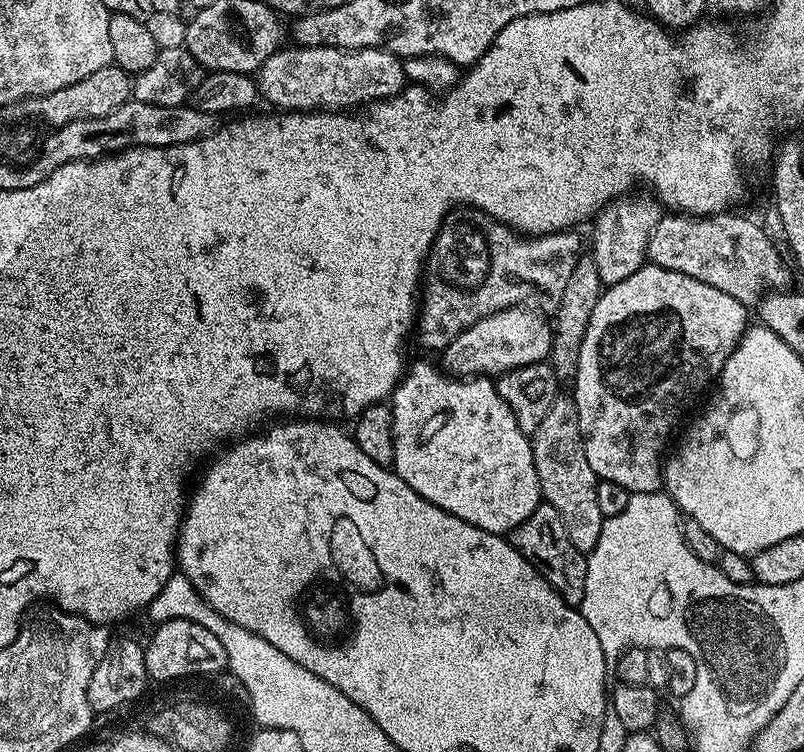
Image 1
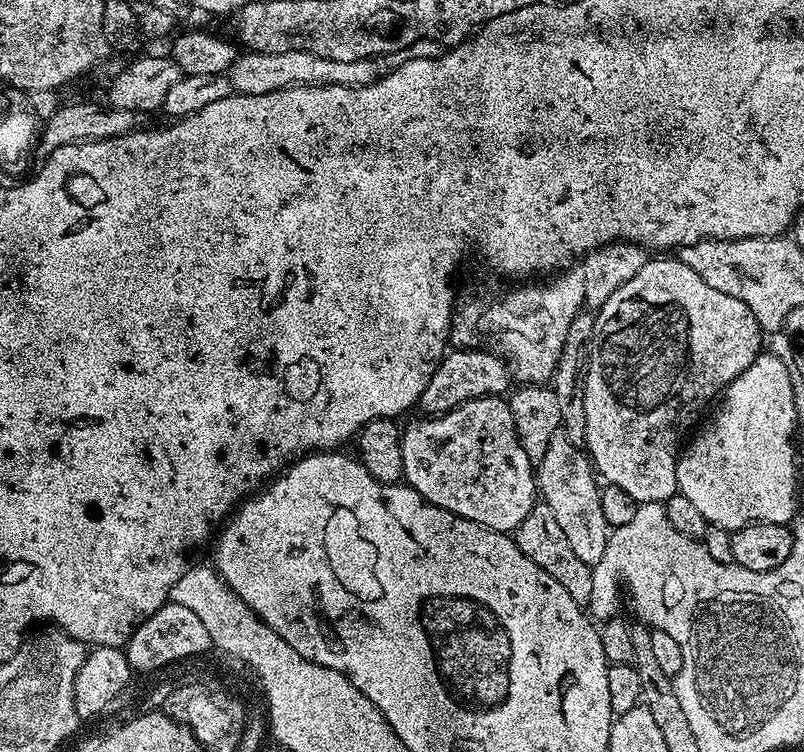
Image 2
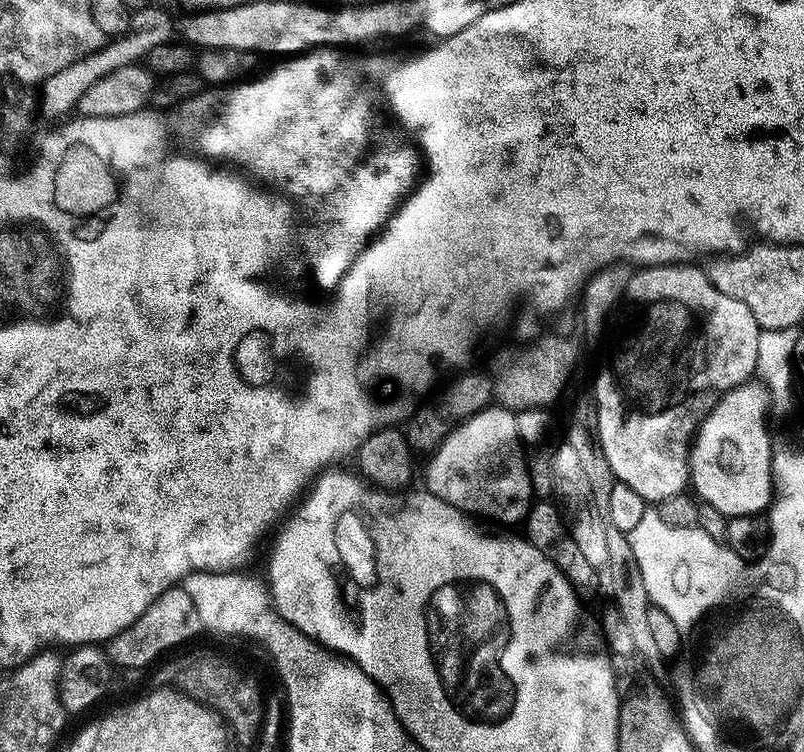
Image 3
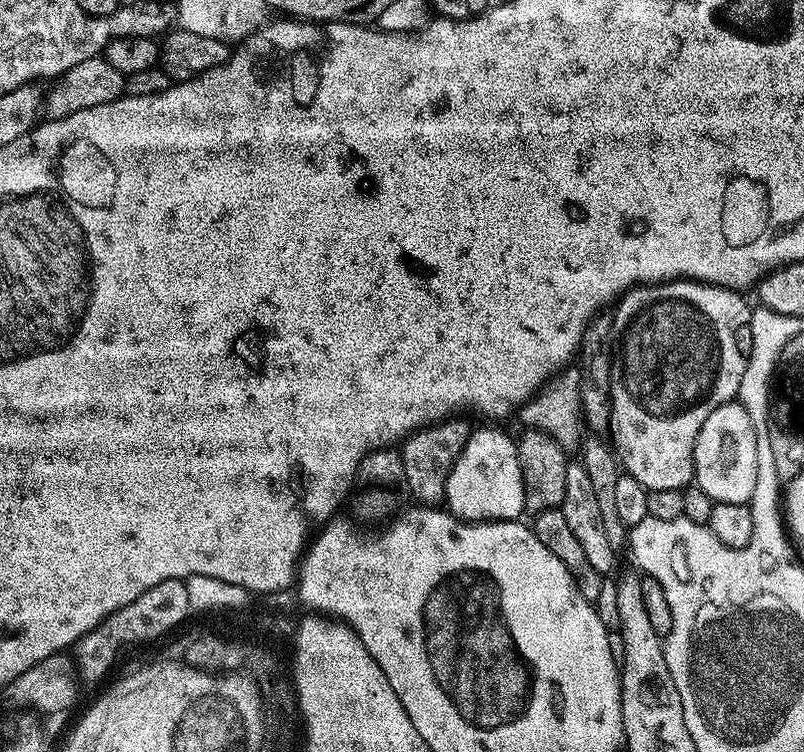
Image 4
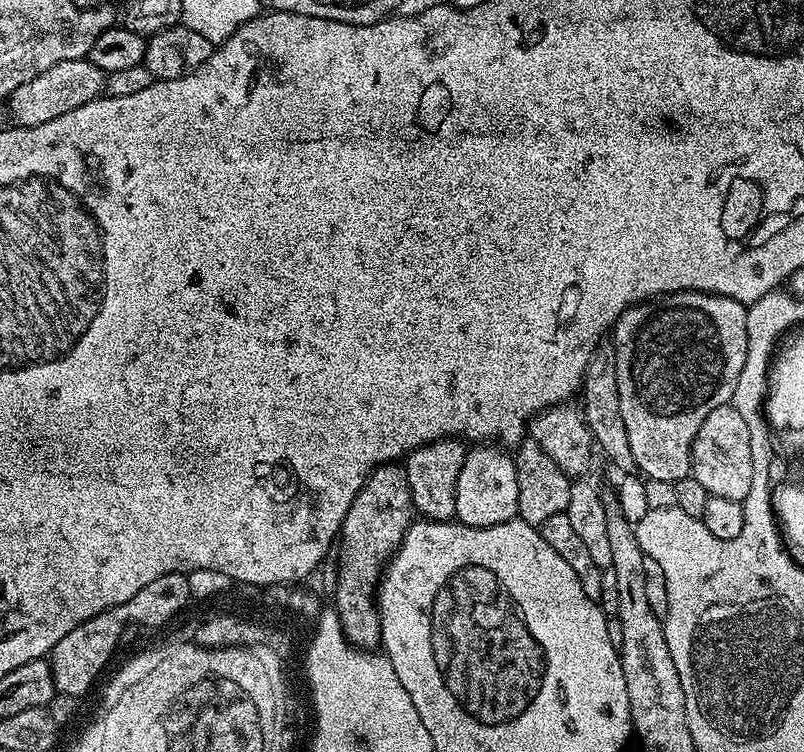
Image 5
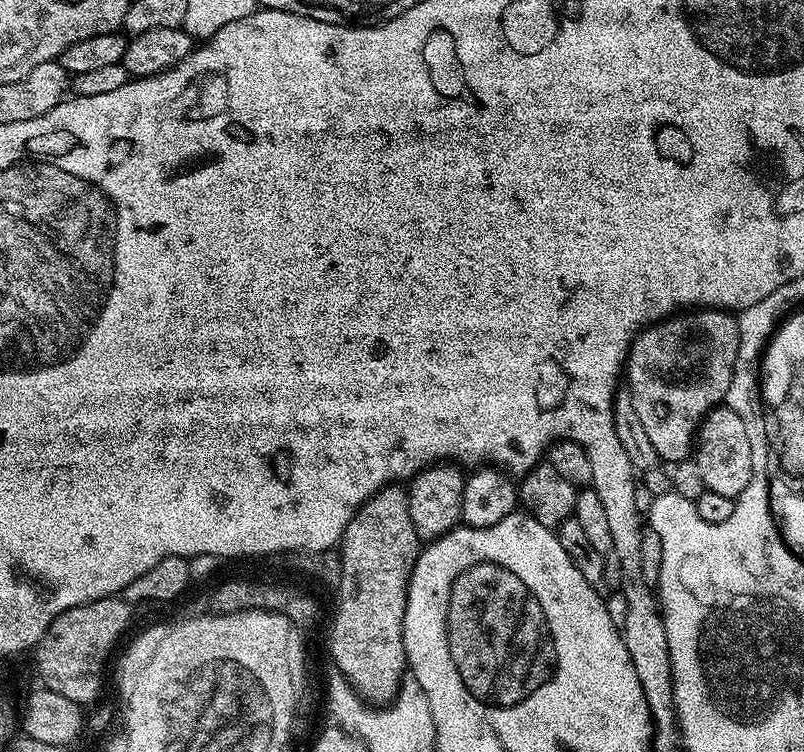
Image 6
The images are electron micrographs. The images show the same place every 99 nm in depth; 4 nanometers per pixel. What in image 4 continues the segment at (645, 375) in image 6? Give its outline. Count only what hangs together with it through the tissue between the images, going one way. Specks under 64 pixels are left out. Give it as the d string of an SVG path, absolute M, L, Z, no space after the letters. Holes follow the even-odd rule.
M677 278L662 284L629 288L615 305L609 386L612 399L608 424L610 443L623 471L638 478L649 492L675 488L684 490L693 483L694 446L698 442L702 422L706 422L718 406L737 399L742 374L746 374L748 365L745 349L740 349L740 331L743 333L747 329L753 313L740 296L743 295L731 288L701 284L691 278Z

